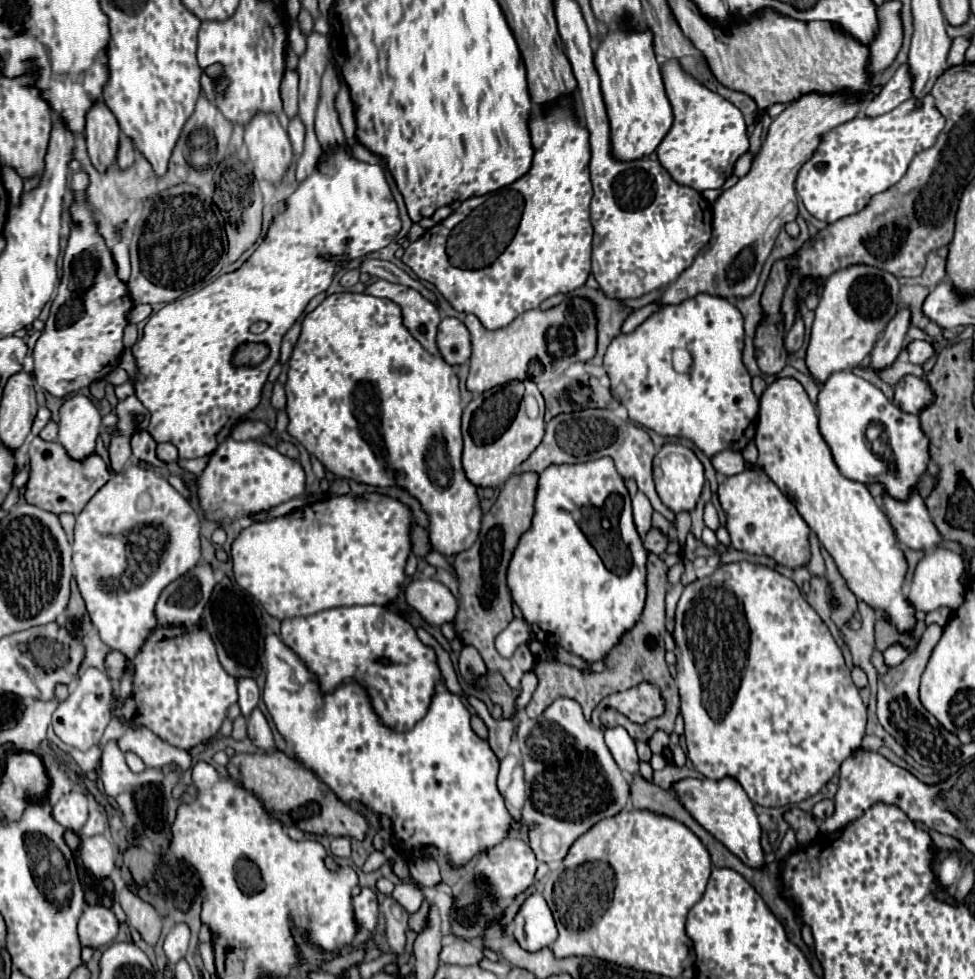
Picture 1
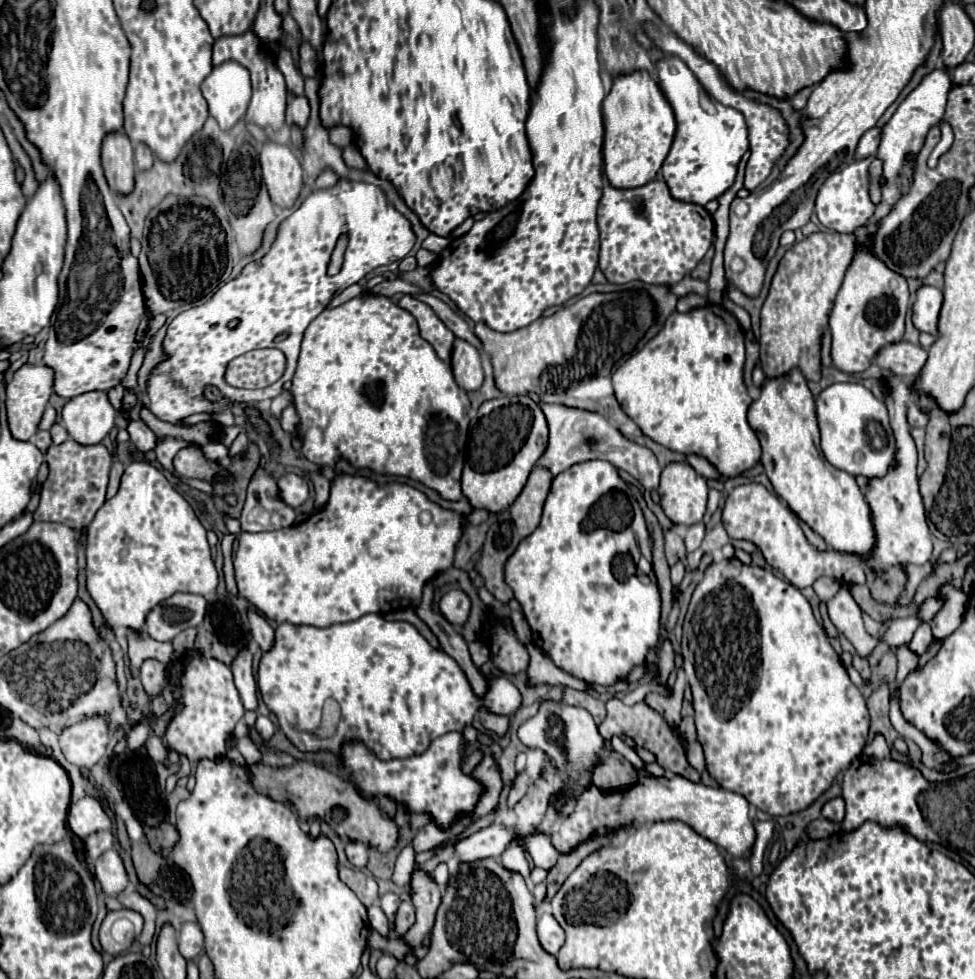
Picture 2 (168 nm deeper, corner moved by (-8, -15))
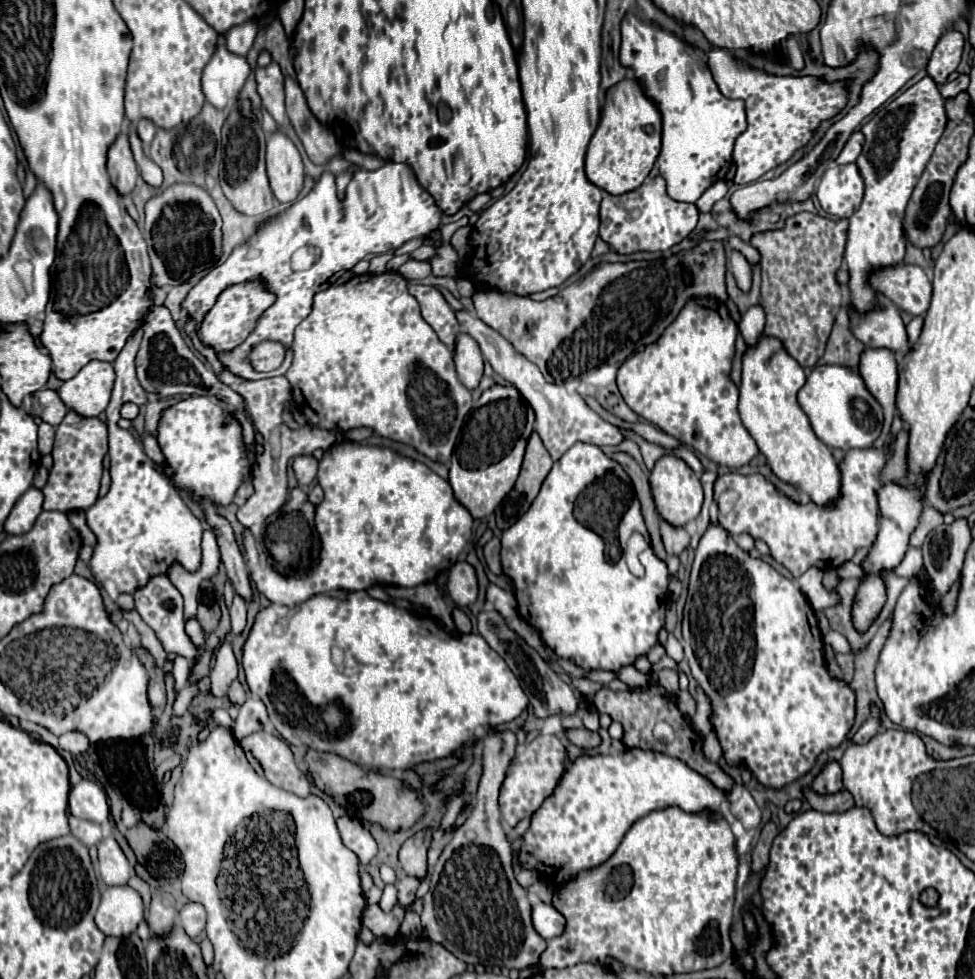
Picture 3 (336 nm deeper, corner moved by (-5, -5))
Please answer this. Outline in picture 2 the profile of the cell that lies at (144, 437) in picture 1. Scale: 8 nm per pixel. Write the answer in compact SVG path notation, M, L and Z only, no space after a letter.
M141 420L129 422L127 432L131 434L131 442L135 444L137 450L141 450L141 452L155 450L155 446L157 446L157 436L155 436L155 434L153 434Z

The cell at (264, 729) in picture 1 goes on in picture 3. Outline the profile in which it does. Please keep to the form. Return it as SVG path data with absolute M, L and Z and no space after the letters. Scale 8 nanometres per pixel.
M250 696L240 706L240 712L238 712L238 718L234 722L232 732L234 732L236 740L242 740L242 738L246 738L252 732L264 730L266 722L268 722L268 714L266 714L264 702L260 698L256 698L256 696Z

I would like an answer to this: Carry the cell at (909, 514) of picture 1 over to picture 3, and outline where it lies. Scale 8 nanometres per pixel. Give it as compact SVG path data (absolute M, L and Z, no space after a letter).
M886 446L880 450L848 450L844 460L838 464L840 466L840 478L842 478L842 494L838 494L838 502L830 502L830 506L816 506L814 502L800 504L794 502L792 498L780 494L770 480L766 480L762 474L724 474L718 476L714 482L714 492L720 494L722 490L736 490L740 494L740 500L736 502L734 510L728 516L720 516L720 524L730 532L730 534L750 534L754 540L764 540L770 548L770 554L776 562L780 562L784 568L792 572L794 578L800 578L808 568L816 566L822 570L834 570L848 562L858 548L870 548L876 540L878 532L878 498L876 490L884 484L880 480L880 470L886 464Z

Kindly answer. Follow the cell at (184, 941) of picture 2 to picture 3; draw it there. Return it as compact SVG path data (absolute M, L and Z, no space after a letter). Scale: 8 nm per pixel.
M198 902L184 904L184 908L180 910L178 922L180 922L180 926L186 930L186 934L190 938L196 938L206 926L206 910L204 910L204 906L198 904Z

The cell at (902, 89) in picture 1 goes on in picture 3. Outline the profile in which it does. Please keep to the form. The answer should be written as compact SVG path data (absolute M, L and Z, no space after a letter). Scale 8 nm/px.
M854 132L854 134L848 138L848 142L846 142L846 146L842 148L842 152L840 152L840 156L836 158L836 162L838 162L838 164L852 164L852 162L856 162L856 158L858 158L858 154L860 154L860 150L862 150L862 144L864 144L862 132Z

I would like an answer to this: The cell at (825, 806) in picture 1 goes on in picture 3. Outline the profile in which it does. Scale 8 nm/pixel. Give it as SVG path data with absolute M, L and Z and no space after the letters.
M830 760L814 778L812 782L812 790L818 794L834 794L838 790L842 790L842 770L840 770L840 762Z

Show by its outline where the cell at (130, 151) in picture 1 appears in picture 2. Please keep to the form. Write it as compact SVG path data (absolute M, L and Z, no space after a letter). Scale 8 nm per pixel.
M137 144L135 146L135 164L139 170L149 170L153 166L153 154L145 144Z

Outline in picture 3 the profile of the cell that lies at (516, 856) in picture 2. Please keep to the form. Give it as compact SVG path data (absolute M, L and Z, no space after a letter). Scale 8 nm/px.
M536 736L528 744L526 752L512 760L510 772L506 774L502 782L498 804L500 804L500 814L502 814L504 824L516 826L522 818L528 818L532 812L536 812L538 806L552 794L554 786L564 774L564 768L566 768L564 742L558 736Z

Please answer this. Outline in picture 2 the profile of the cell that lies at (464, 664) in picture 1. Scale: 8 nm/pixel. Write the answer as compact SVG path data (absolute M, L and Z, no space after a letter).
M471 642L469 644L469 652L471 652L471 658L473 658L473 664L477 668L481 668L487 660L489 660L489 650L483 642Z

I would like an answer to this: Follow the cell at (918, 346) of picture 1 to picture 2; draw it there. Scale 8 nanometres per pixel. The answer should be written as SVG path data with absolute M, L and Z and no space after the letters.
M899 342L899 344L889 344L887 348L883 348L877 354L875 362L885 374L895 374L909 385L914 376L921 372L927 358L929 358L929 354L921 346L915 346L909 342Z

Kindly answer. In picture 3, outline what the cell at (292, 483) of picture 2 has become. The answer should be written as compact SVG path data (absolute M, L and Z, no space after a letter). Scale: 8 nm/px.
M312 454L296 456L292 468L294 468L294 472L296 472L298 484L300 484L300 486L308 486L308 484L316 478L316 472L318 472L318 460L316 460Z

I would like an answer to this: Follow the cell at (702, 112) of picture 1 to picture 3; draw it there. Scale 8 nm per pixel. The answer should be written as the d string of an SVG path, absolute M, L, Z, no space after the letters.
M626 14L622 20L622 44L620 64L634 70L636 80L642 80L644 94L656 104L662 116L662 150L658 156L660 174L666 180L668 196L676 202L696 202L702 192L718 180L726 178L732 164L732 148L736 136L746 130L746 114L742 100L726 98L708 68L708 56L684 42L680 36L670 33L657 24L644 22L636 14Z

